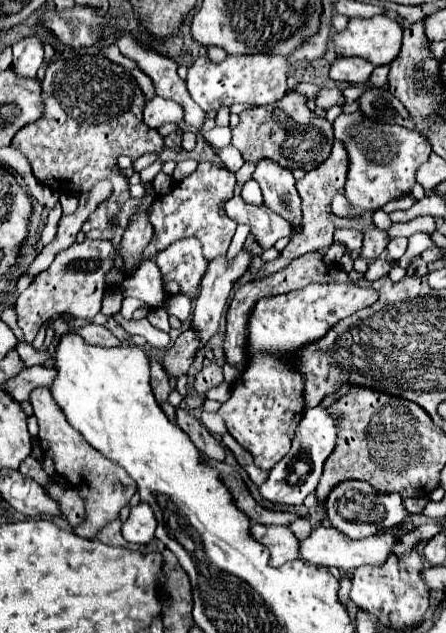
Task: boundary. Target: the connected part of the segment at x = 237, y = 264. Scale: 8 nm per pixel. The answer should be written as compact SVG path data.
M242 248L232 260L228 260L226 254L220 256L218 260L210 260L208 270L206 270L206 274L204 274L204 278L202 278L202 284L200 284L200 296L196 298L196 308L194 308L194 312L192 312L194 328L200 332L200 344L206 344L206 342L210 340L210 336L218 332L220 318L226 314L226 308L228 308L230 292L232 292L234 284L248 272L252 258L254 258L252 250Z

